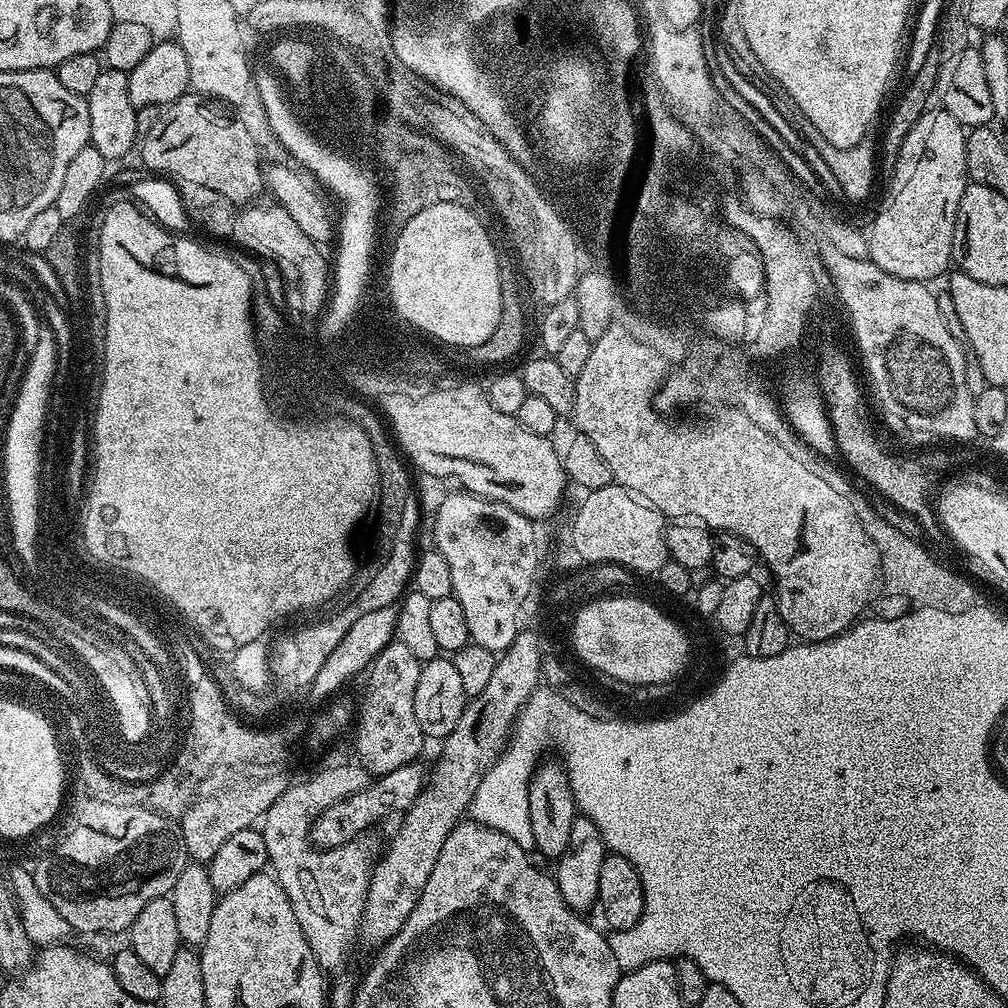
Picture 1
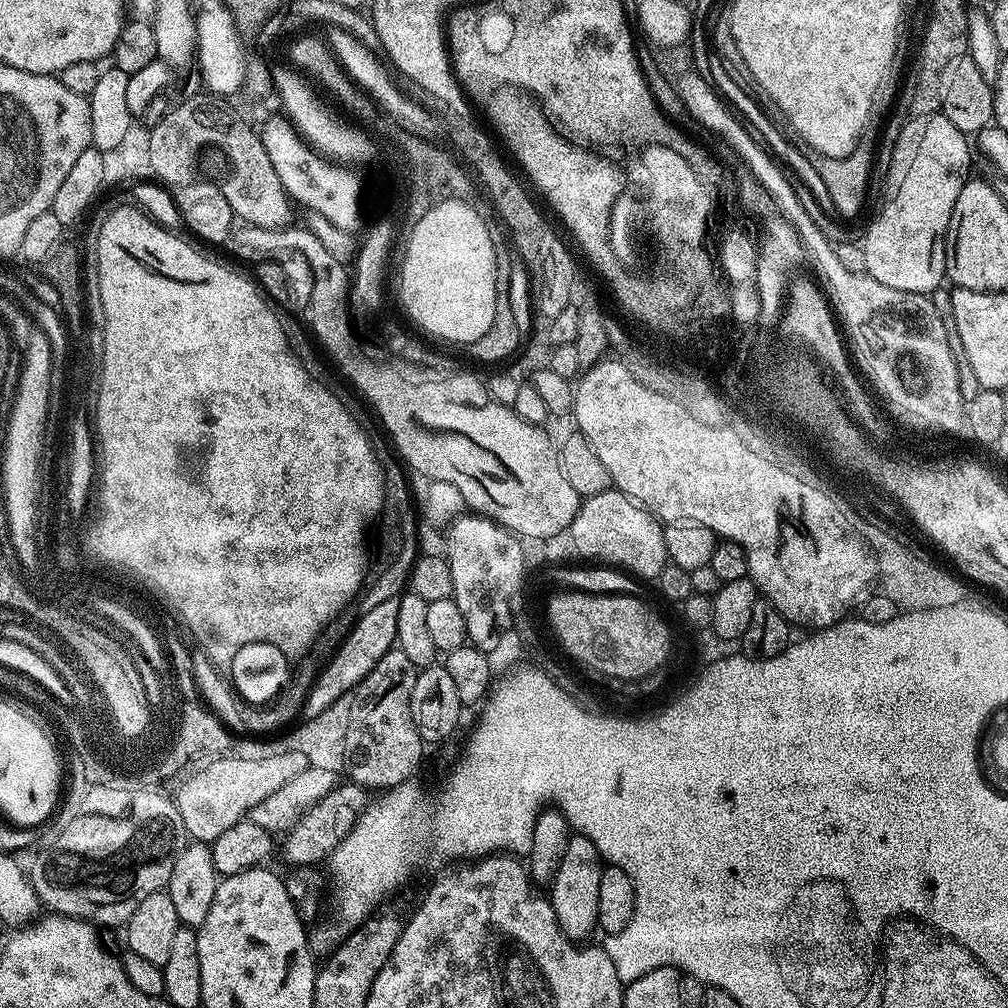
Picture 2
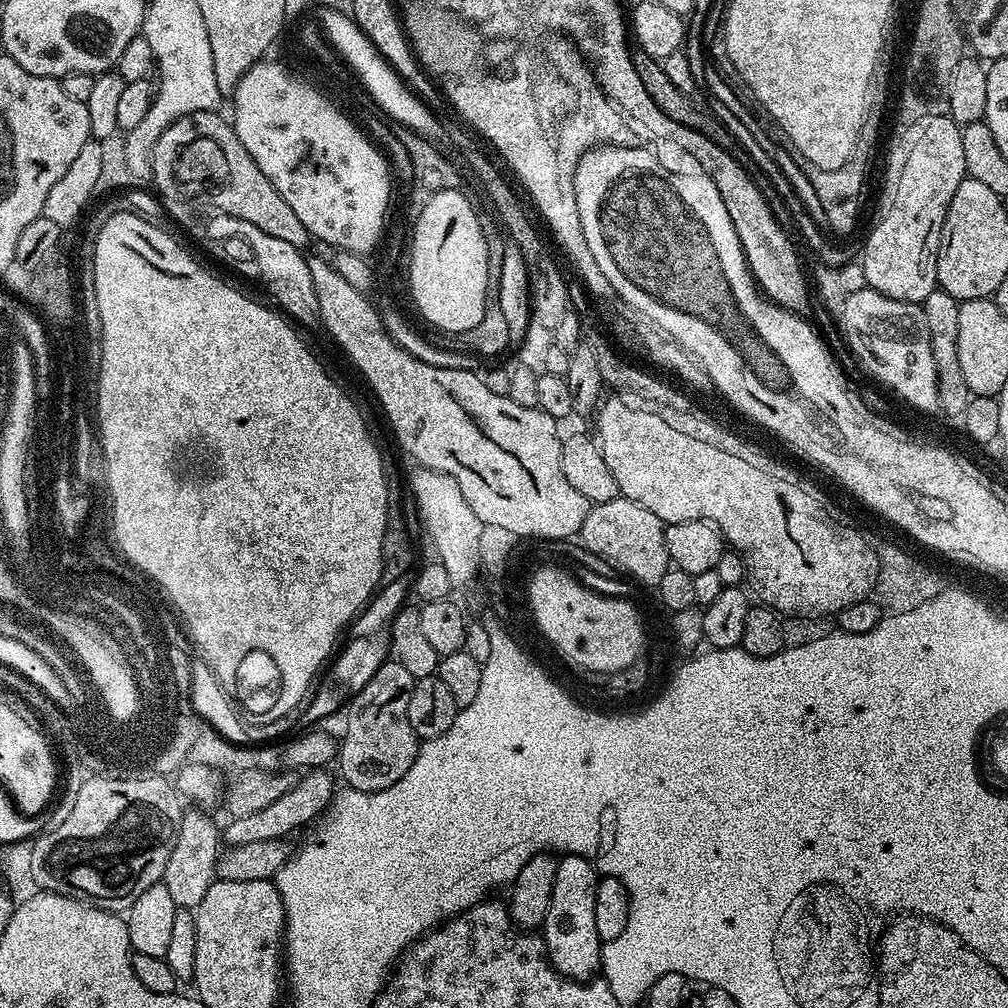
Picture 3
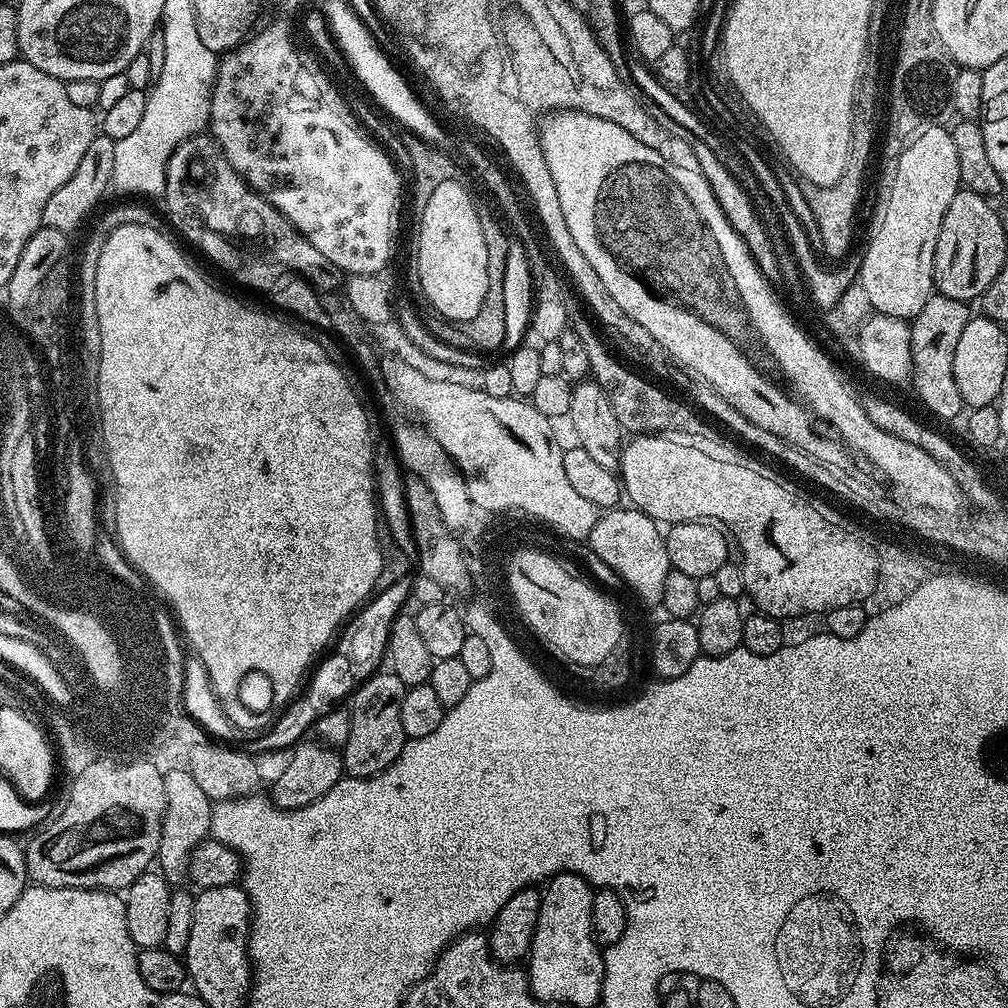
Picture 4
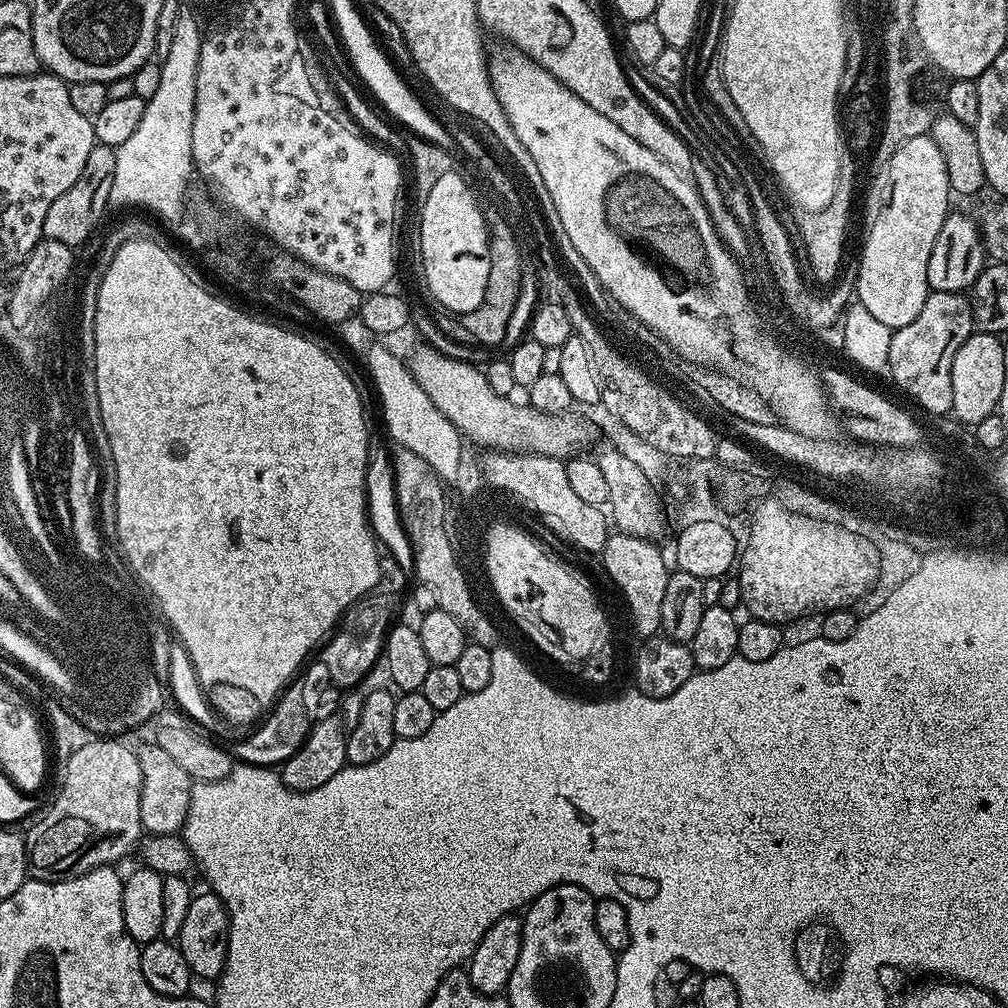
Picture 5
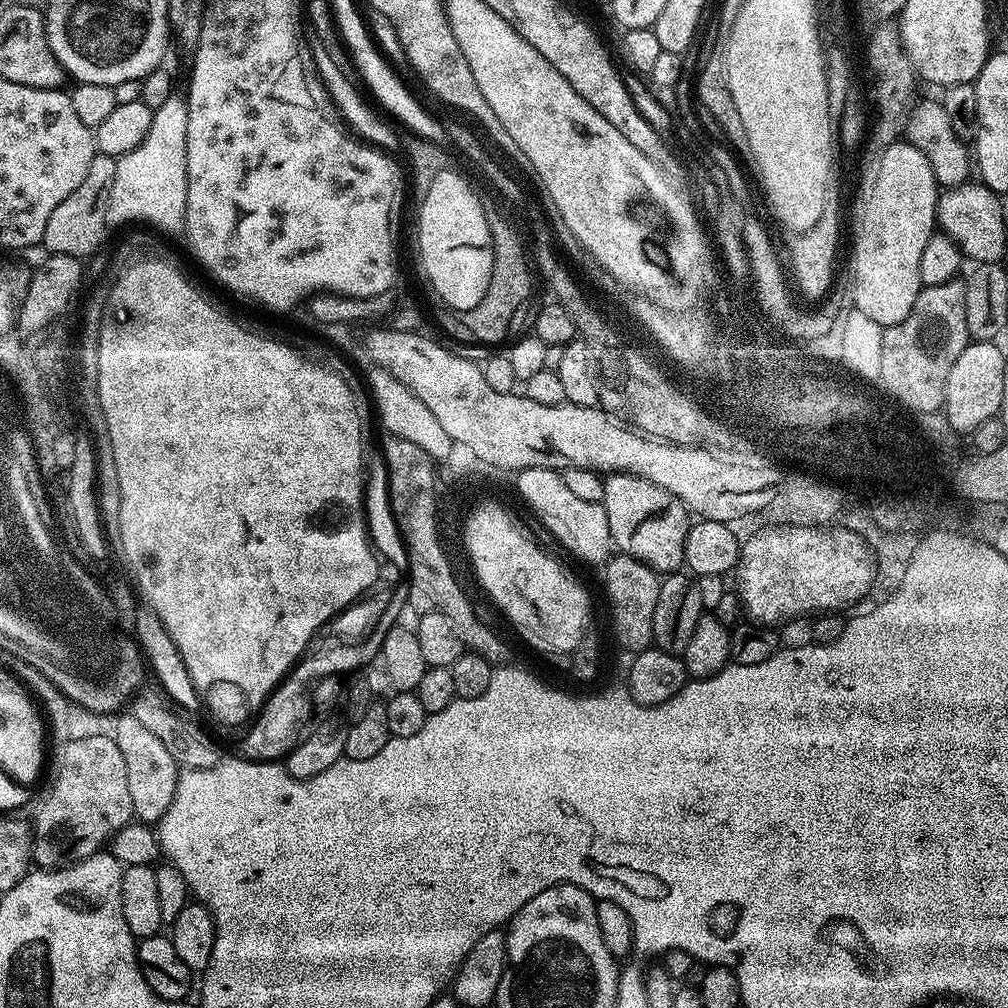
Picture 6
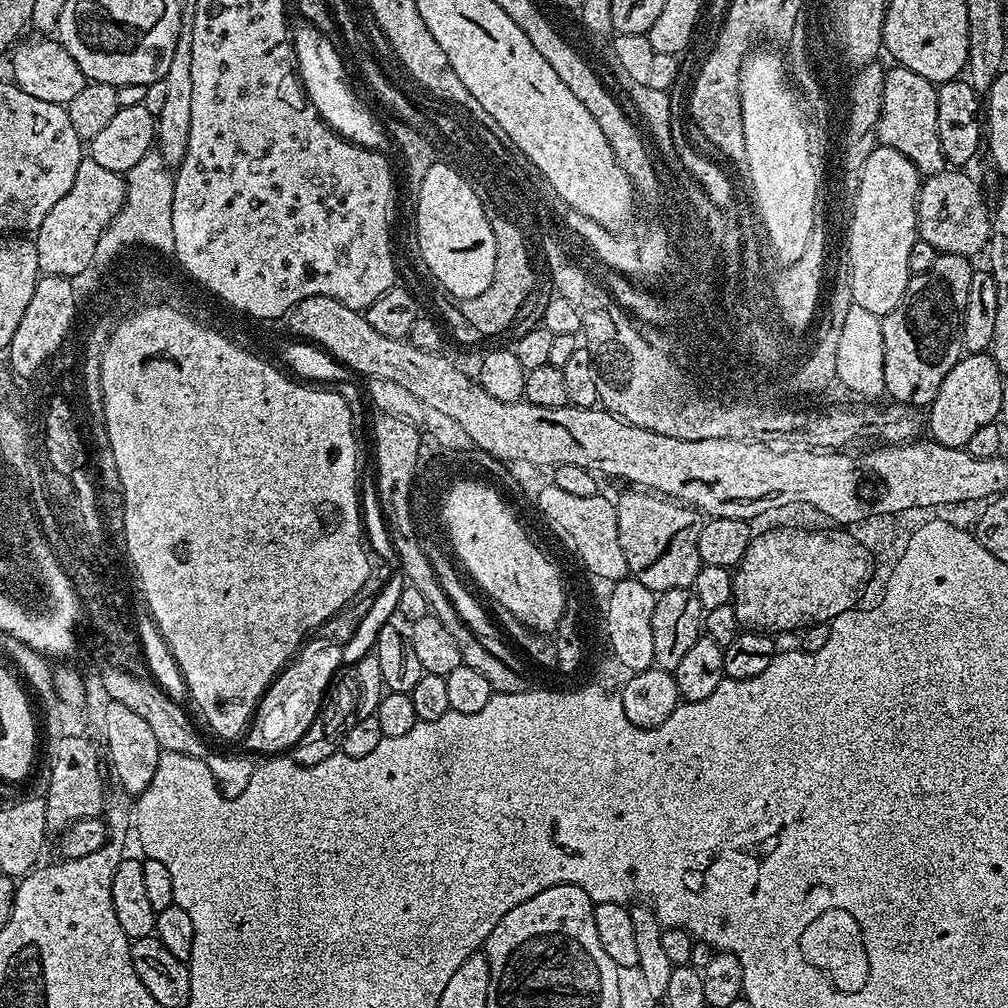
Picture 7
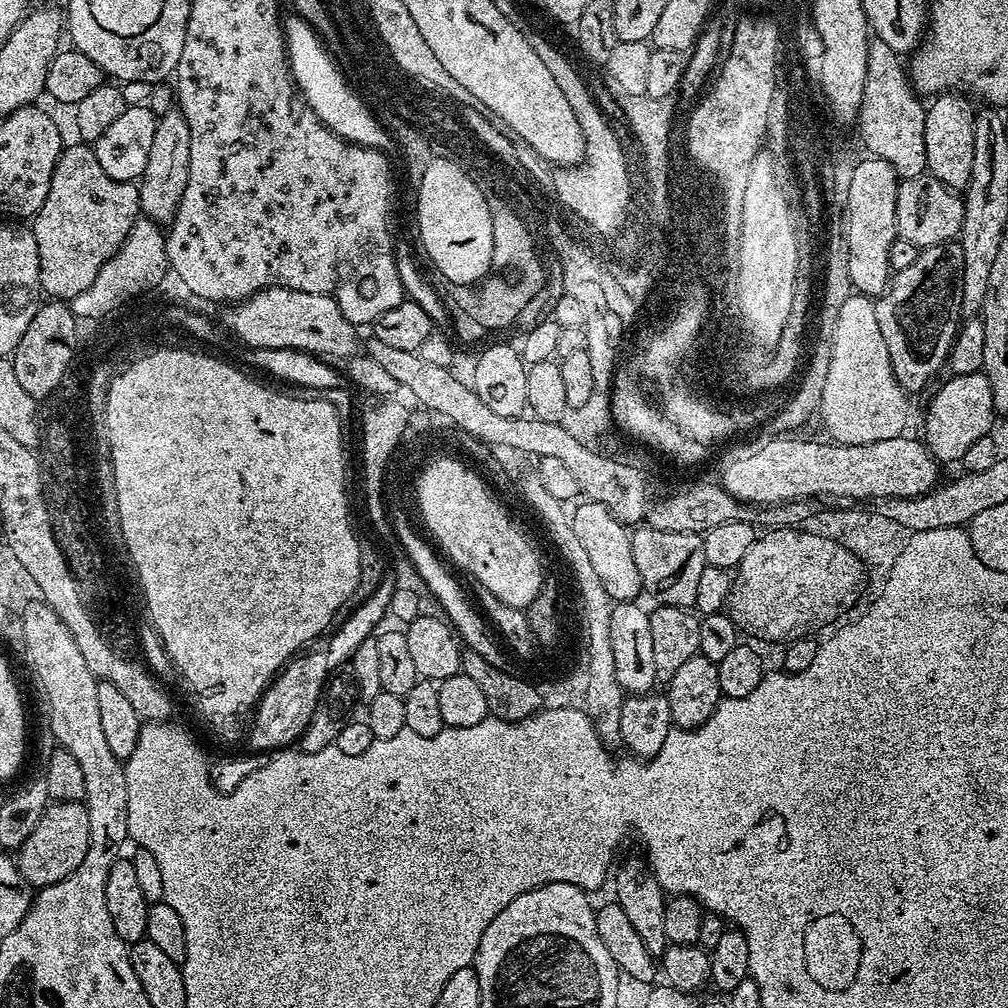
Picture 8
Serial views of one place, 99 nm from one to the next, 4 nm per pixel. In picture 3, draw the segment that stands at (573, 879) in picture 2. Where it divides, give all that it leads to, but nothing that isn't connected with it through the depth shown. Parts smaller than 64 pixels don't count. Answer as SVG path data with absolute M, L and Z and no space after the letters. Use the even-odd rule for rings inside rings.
M584 856L559 857L554 874L554 894L550 894L550 910L546 910L546 918L542 925L544 949L548 951L548 961L561 976L569 980L587 982L600 972L600 949L602 941L598 938L598 930L594 926L594 890L598 873L591 862Z

